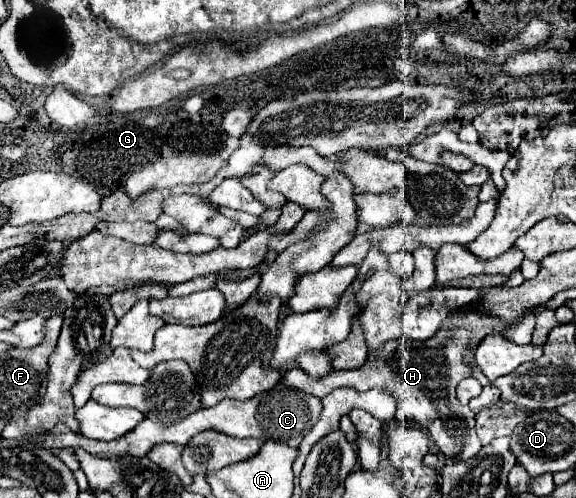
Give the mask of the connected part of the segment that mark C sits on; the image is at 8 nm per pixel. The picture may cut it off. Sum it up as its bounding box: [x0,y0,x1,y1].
[43,383,321,457]

